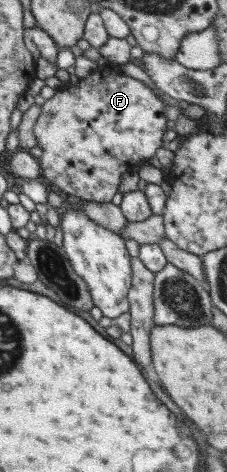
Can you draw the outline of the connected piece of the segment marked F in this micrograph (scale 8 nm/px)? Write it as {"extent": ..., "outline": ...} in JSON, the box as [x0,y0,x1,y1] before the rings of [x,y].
{"extent":[33,63,167,203],"outline":[[[106,63],[103,65],[96,65],[85,78],[78,79],[76,84],[69,86],[69,84],[59,87],[52,97],[45,99],[44,104],[40,107],[40,115],[36,118],[33,127],[33,134],[36,138],[36,145],[40,147],[42,154],[37,158],[39,166],[41,167],[40,175],[49,181],[51,187],[59,193],[66,195],[74,195],[83,201],[94,201],[98,203],[110,202],[114,193],[117,192],[117,185],[120,177],[124,177],[124,173],[137,173],[140,166],[145,165],[147,161],[154,158],[156,149],[162,147],[162,135],[167,130],[166,117],[164,116],[164,105],[156,93],[150,87],[146,86],[139,80],[124,76],[121,73],[118,65],[113,63]]]}

